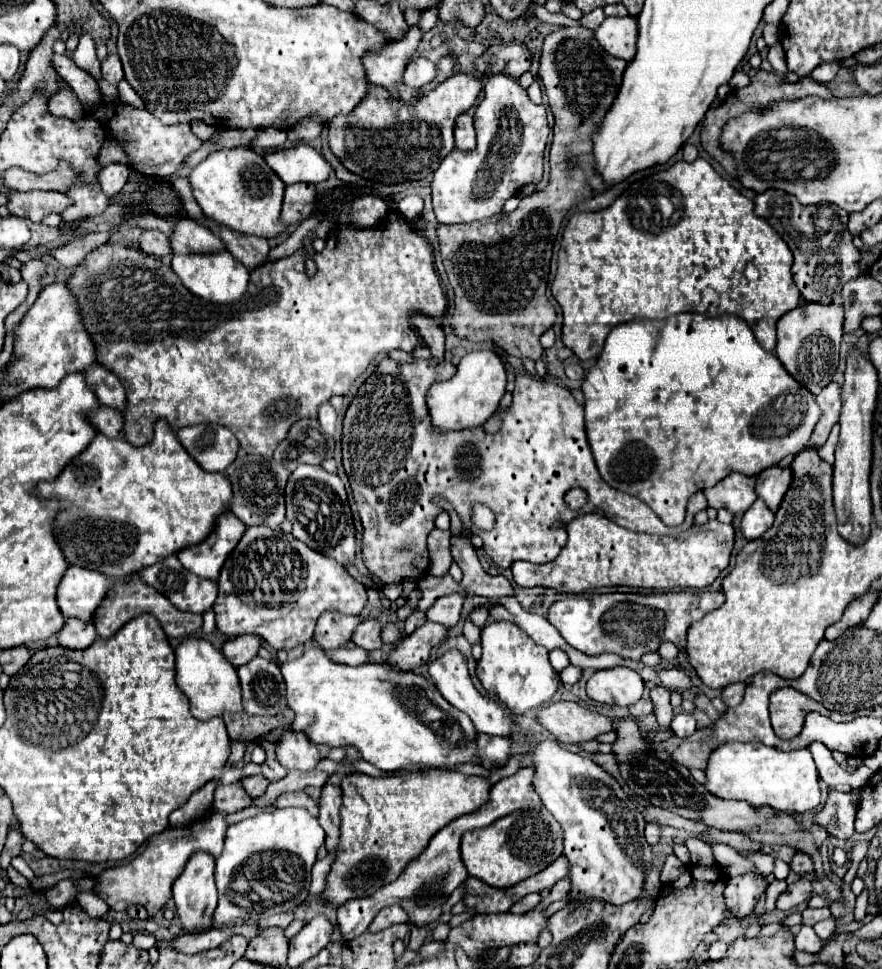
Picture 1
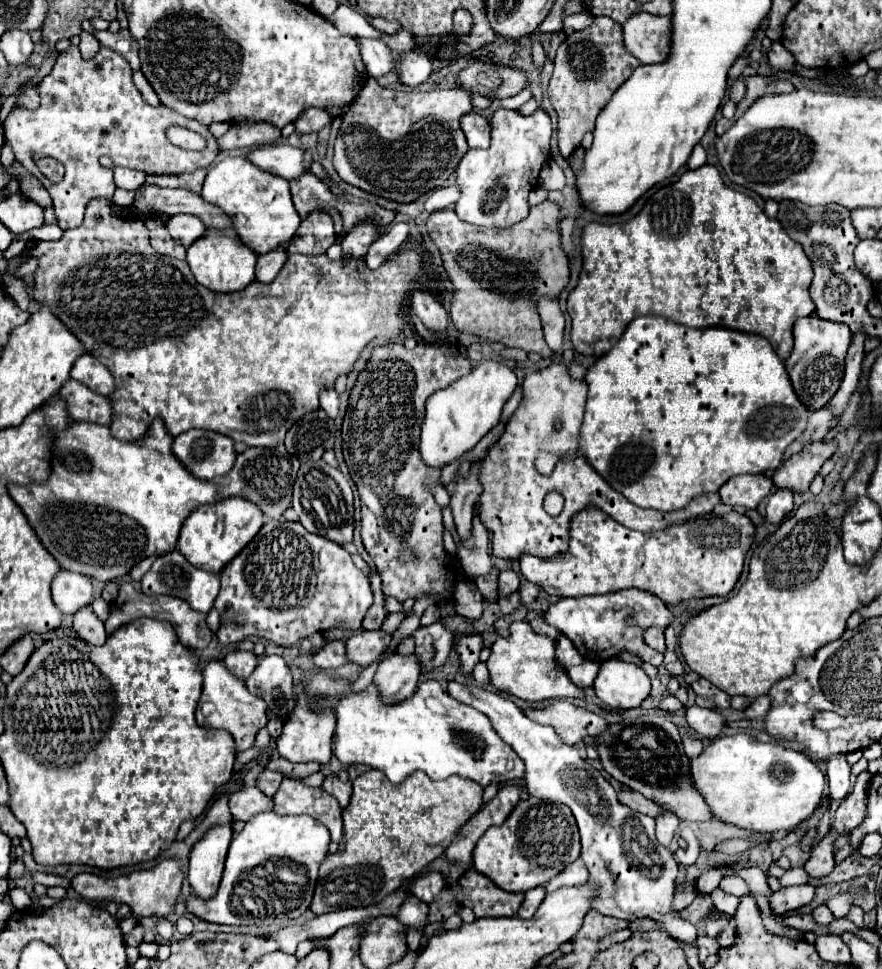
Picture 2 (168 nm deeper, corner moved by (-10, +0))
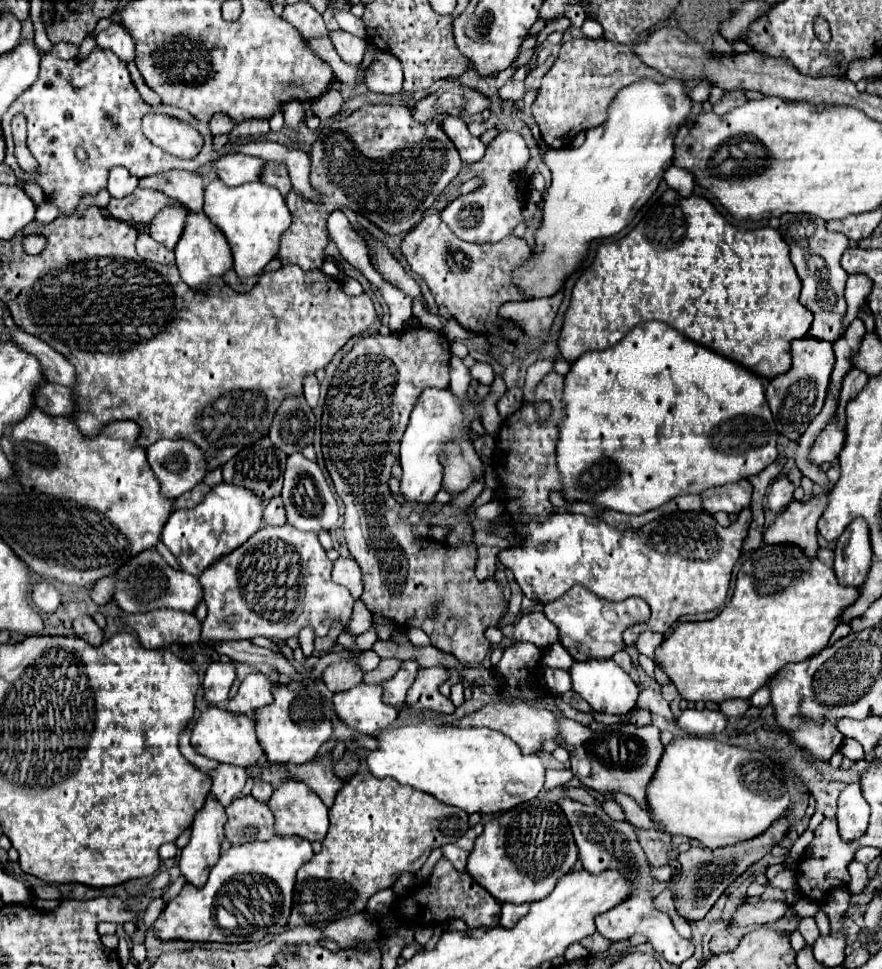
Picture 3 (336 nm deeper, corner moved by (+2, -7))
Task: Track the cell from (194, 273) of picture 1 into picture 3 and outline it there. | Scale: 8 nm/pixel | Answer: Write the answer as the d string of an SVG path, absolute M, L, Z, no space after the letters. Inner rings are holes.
M189 211L187 213L183 235L175 247L175 257L177 257L177 267L179 267L181 279L193 289L201 287L207 279L223 277L223 273L233 267L231 249L229 249L225 235L221 233L221 229L217 225L211 223L211 219L203 211L199 211L199 213Z

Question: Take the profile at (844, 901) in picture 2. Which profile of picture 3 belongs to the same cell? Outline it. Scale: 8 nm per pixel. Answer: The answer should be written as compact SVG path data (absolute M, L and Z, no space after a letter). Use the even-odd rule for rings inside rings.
M802 898L793 906L794 914L796 911L796 914L800 919L804 917L814 917L819 909L818 903L807 898Z

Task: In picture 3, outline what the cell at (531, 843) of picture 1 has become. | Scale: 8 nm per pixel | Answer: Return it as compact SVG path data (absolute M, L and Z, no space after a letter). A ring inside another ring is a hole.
M533 799L529 803L521 803L517 807L513 807L511 811L505 811L503 815L491 819L483 833L477 837L475 847L469 855L467 861L467 871L469 875L473 875L473 879L485 887L497 901L505 903L533 903L539 899L545 899L559 877L563 877L565 873L569 873L573 869L573 865L579 859L579 851L569 827L569 821L563 813L563 809L549 801L549 799Z

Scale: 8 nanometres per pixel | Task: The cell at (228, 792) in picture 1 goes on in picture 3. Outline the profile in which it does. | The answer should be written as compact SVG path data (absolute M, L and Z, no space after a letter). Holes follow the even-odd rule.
M251 795L237 797L227 807L225 837L231 845L243 845L251 841L269 841L275 837L275 817L267 803L253 799Z

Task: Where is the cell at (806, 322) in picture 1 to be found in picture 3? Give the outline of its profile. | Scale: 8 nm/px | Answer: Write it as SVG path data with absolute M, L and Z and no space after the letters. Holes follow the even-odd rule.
M809 337L793 341L791 353L793 353L791 369L783 375L777 375L775 379L771 379L767 383L765 399L771 407L777 431L781 435L785 435L787 439L797 441L805 433L809 423L819 415L819 411L825 403L825 395L827 395L829 377L831 377L831 371L835 365L835 357L833 357L831 343L815 341Z

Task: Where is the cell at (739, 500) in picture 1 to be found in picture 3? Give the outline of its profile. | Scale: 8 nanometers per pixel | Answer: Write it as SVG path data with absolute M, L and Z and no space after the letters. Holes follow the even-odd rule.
M747 479L707 489L701 493L703 511L709 515L715 515L717 511L737 515L741 509L745 509L751 503L751 493L753 493L753 487Z

